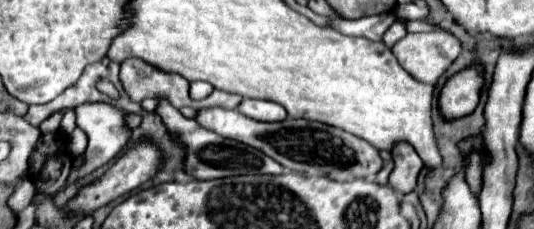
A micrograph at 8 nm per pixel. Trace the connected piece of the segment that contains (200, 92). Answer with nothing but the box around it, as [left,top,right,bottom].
[190,80,214,100]

